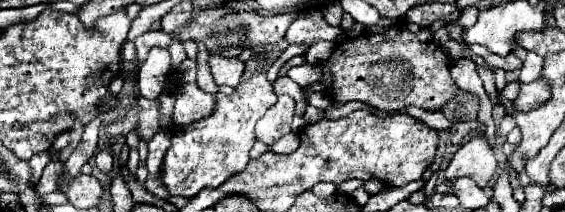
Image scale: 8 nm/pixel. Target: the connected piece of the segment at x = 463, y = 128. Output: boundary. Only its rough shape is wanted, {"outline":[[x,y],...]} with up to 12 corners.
{"outline":[[476,121],[455,125],[452,144],[459,144],[469,133],[479,130]]}

